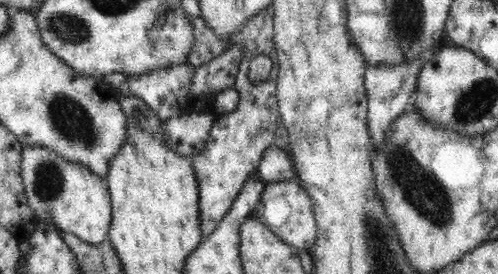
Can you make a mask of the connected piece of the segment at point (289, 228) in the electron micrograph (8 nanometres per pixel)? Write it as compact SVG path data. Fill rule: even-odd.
M296 178L283 182L267 183L261 193L261 199L253 211L253 216L257 217L287 245L296 247L302 253L310 252L315 239L317 239L317 222L311 198ZM279 195L285 195L291 205L291 217L289 217L291 223L285 221L283 225L275 227L265 217L265 207L271 207L271 197L279 197Z

